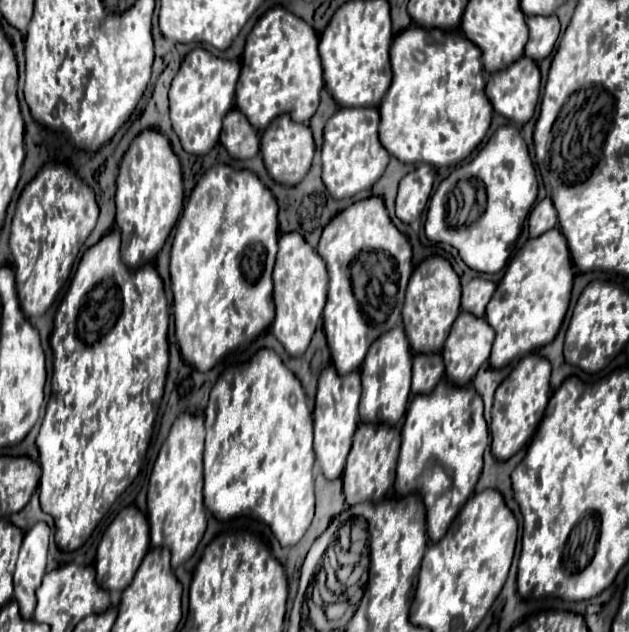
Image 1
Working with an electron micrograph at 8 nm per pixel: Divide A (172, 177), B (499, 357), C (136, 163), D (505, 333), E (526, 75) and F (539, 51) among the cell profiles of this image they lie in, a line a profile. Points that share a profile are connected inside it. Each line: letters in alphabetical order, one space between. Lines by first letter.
A C
B D
E
F

